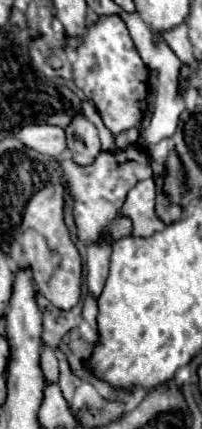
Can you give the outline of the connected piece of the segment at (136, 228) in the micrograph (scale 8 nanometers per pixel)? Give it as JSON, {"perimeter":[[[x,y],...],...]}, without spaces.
{"perimeter":[[[154,179],[132,187],[124,199],[120,213],[132,221],[134,237],[150,237],[166,227],[154,213]]]}

